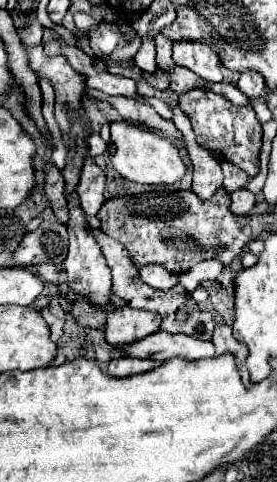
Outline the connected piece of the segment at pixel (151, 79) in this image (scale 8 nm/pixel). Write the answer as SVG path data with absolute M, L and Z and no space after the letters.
M156 68L156 72L142 72L144 74L144 80L148 84L152 84L156 90L166 90L170 88L170 72L168 70L162 70L162 68Z

